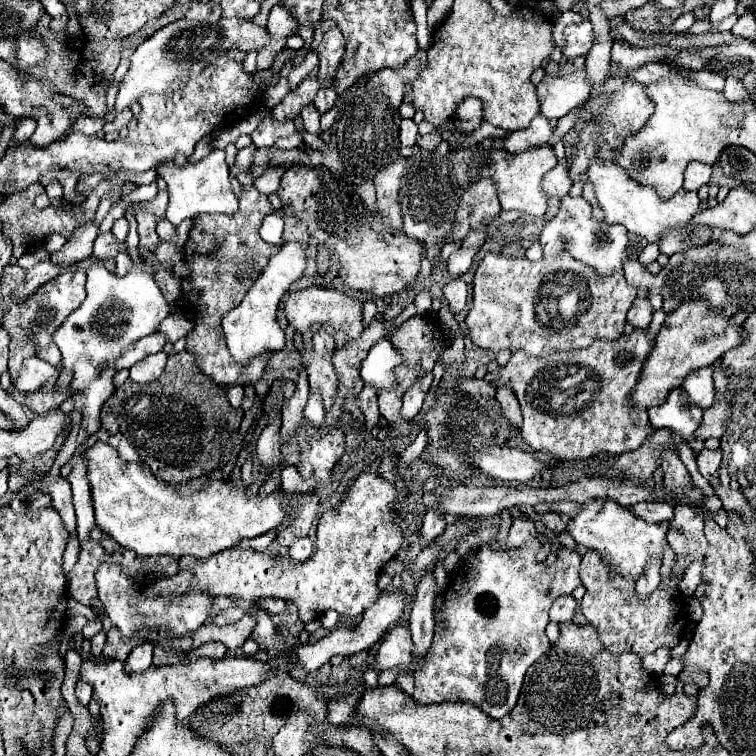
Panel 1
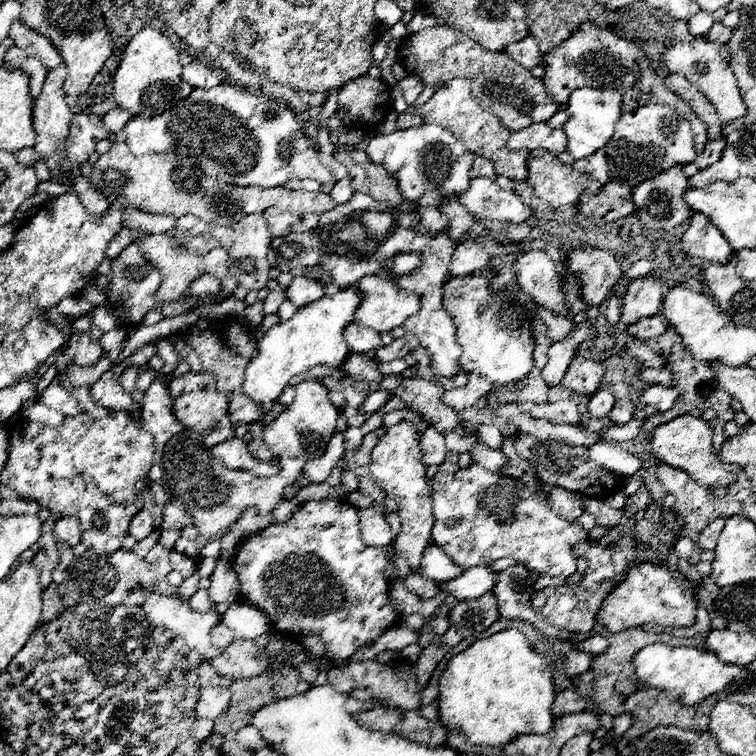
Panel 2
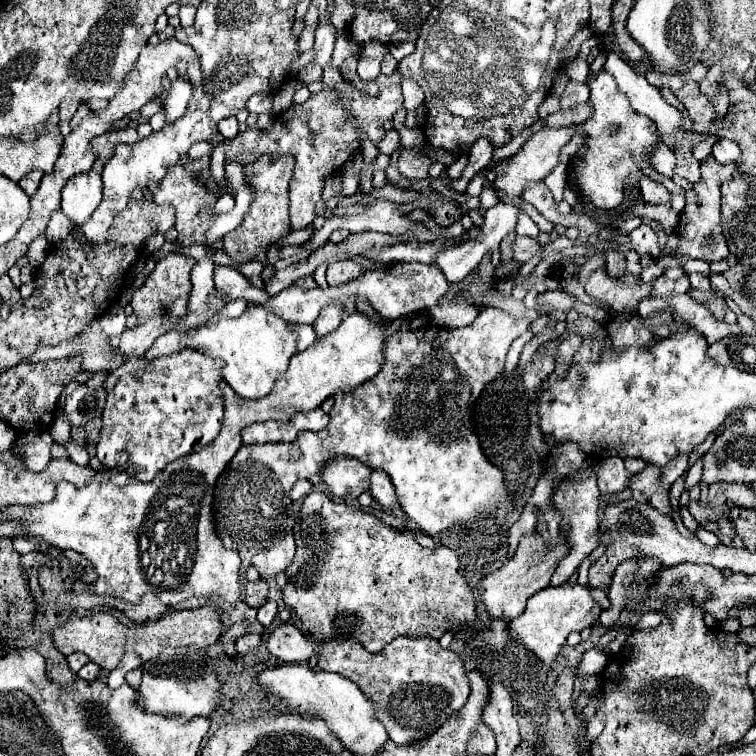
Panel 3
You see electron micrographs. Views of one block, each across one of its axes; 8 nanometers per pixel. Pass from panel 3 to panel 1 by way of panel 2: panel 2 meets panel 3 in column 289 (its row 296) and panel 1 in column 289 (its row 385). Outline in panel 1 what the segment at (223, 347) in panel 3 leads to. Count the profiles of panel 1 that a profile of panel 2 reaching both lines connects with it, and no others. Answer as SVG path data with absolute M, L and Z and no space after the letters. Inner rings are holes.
M284 242L280 252L270 258L266 270L260 274L260 278L254 282L254 286L246 292L240 306L230 310L222 318L222 328L224 328L226 342L228 342L228 350L240 366L248 366L262 352L268 352L268 350L276 352L276 350L284 348L286 338L284 338L282 326L276 320L276 310L278 310L282 294L290 288L290 284L304 276L304 270L308 266L308 258L310 258L308 244Z

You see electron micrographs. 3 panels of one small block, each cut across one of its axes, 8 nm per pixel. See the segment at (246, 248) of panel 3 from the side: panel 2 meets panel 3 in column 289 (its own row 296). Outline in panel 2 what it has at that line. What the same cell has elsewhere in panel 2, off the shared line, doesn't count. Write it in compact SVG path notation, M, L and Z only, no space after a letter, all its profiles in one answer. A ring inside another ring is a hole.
M154 234L154 236L146 238L144 242L138 242L138 246L140 246L142 254L150 260L150 264L154 268L158 268L160 274L162 274L162 286L156 292L156 300L160 300L160 302L178 302L186 294L188 286L196 278L200 278L202 274L216 276L220 280L220 286L222 288L220 288L220 296L216 296L216 298L198 298L198 302L196 302L198 308L200 306L206 306L206 304L218 304L218 302L230 298L234 294L234 290L238 288L238 282L230 274L230 268L228 268L228 260L230 260L228 258L228 250L224 250L224 248L214 248L212 252L208 252L204 256L194 256L194 254L188 254L182 246L176 246L174 248L174 244L170 242L170 238L166 234Z

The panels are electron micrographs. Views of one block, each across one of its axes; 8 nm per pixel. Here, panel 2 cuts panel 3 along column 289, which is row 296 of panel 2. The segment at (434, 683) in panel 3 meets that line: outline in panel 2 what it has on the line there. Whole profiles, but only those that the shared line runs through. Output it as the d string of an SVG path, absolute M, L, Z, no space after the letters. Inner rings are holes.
M654 278L632 280L622 298L622 322L630 324L644 316L656 316L662 292Z

